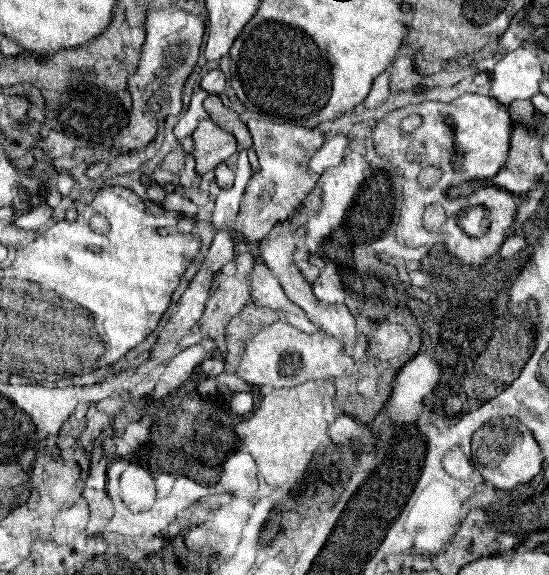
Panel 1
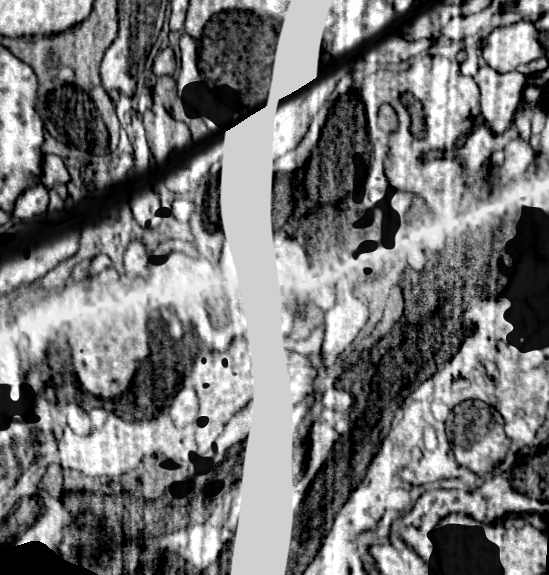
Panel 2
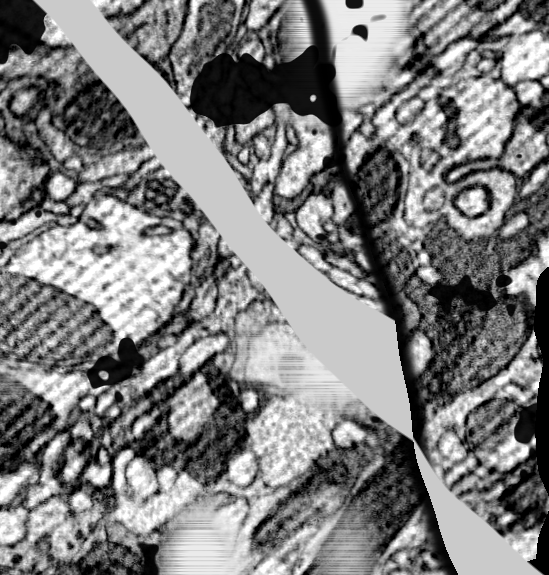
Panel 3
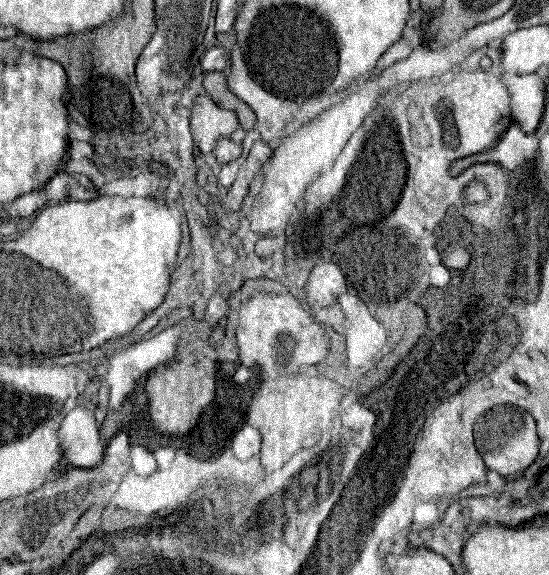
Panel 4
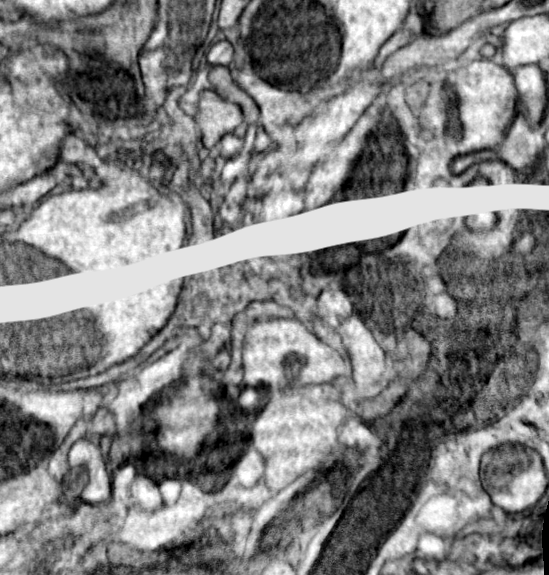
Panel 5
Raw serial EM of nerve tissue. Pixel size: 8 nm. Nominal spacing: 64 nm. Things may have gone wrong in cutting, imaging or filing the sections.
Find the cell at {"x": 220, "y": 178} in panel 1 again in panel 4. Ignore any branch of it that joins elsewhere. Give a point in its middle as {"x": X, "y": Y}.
{"x": 227, "y": 151}

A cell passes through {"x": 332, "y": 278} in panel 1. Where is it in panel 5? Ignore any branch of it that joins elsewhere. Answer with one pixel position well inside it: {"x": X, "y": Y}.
{"x": 334, "y": 307}

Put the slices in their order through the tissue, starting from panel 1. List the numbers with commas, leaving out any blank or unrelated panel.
1, 3, 5, 4, 2

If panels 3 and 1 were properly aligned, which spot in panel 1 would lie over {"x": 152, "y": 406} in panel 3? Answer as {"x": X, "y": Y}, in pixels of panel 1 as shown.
{"x": 141, "y": 417}

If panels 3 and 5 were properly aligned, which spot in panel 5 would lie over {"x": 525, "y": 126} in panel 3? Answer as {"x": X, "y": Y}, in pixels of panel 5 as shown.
{"x": 526, "y": 117}

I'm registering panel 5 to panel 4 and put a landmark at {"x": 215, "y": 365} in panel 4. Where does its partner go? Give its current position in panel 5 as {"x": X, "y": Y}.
{"x": 221, "y": 387}

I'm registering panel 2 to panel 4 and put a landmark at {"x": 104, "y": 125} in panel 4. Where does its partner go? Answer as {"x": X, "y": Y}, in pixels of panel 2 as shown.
{"x": 72, "y": 137}

